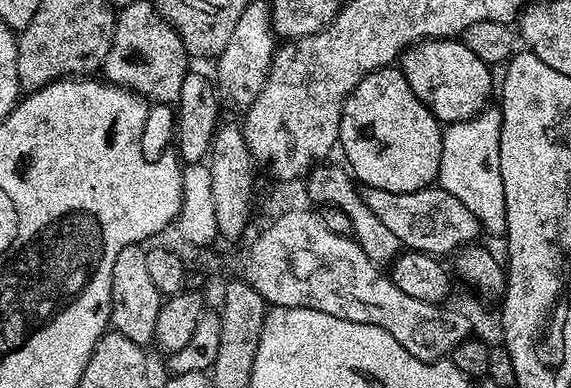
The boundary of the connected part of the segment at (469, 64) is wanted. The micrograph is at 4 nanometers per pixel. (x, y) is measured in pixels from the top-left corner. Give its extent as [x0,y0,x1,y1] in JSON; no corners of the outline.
[398,38,494,125]

